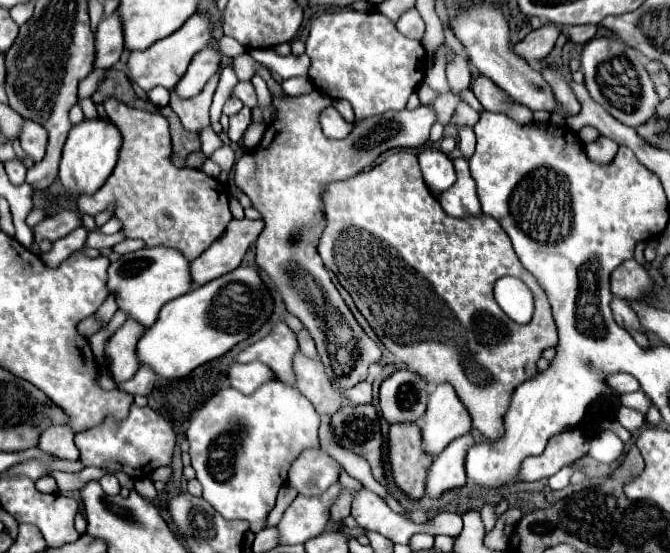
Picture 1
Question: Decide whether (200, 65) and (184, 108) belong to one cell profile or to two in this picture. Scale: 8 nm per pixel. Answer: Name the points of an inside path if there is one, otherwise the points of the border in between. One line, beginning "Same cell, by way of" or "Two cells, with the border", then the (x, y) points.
Two cells, with the border (171, 94), (176, 94), (177, 98), (180, 99), (191, 99), (193, 96), (198, 95), (204, 88), (204, 85), (212, 78), (212, 75), (221, 68)

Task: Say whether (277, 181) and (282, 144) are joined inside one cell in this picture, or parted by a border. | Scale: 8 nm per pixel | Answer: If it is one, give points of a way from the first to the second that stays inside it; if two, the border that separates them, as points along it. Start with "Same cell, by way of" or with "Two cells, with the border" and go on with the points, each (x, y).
Same cell, by way of (274, 162)

